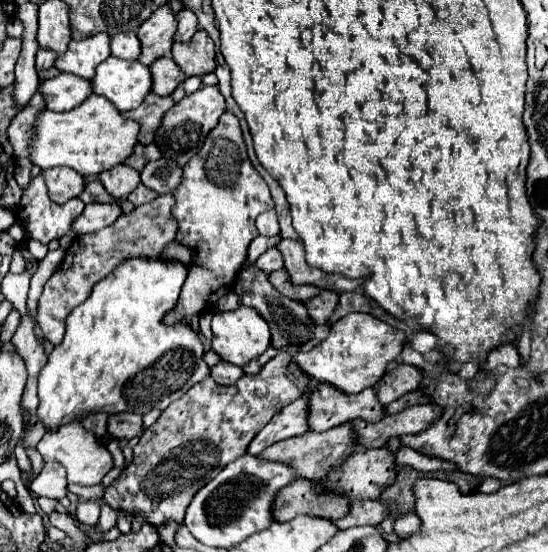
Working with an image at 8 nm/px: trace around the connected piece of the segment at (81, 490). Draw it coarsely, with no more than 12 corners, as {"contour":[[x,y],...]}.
{"contour":[[102,484],[83,487],[68,485],[68,491],[82,500],[103,497],[106,488]]}

